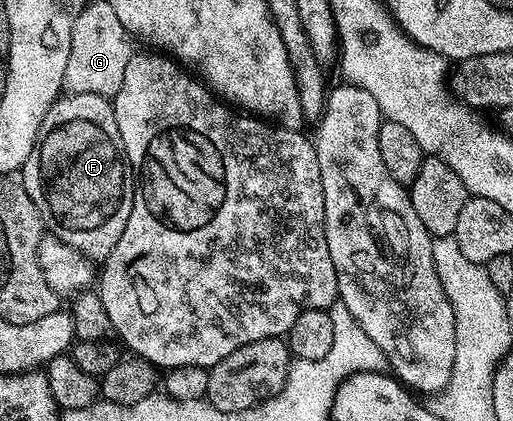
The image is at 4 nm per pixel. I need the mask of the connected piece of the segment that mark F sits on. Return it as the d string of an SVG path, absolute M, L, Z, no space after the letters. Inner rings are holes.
M97 93L60 94L59 98L56 99L53 106L49 109L47 116L43 119L43 130L36 138L29 157L24 161L21 174L25 189L37 209L37 213L43 218L44 228L50 234L61 237L61 241L65 241L65 245L73 245L73 249L85 253L87 259L106 261L109 253L113 253L113 245L117 245L117 241L121 241L121 233L125 233L125 225L129 221L129 213L133 213L133 201L135 200L135 177L131 170L131 165L127 161L125 141L121 141L121 129L117 129L117 117L115 116L112 100L108 96L98 95Z

